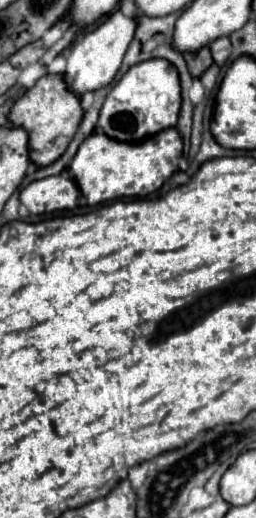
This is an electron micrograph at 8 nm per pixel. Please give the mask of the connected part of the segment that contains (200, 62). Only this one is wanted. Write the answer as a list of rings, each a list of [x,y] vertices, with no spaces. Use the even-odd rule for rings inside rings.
[[[202,47],[202,49],[194,51],[194,53],[184,53],[184,59],[188,63],[190,75],[194,75],[194,77],[200,77],[214,63],[212,53],[210,53],[208,47]]]

